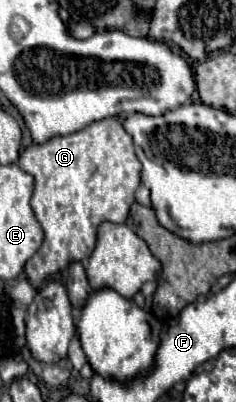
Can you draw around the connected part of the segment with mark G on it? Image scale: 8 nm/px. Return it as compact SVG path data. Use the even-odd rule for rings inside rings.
M109 117L109 119L95 121L71 135L53 137L43 145L31 145L21 153L19 167L25 173L33 175L35 191L31 197L31 207L45 233L43 245L25 265L25 273L29 281L33 283L35 289L39 289L41 283L47 281L47 277L61 273L69 265L69 261L83 261L91 255L91 251L95 249L97 227L103 221L123 223L127 219L129 207L135 203L133 193L141 183L141 163L135 157L131 135L123 129L119 119Z

